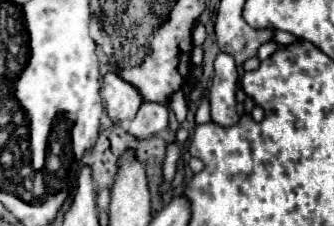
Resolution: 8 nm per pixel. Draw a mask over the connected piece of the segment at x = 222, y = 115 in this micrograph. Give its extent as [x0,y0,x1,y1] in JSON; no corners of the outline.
[209,53,239,127]

